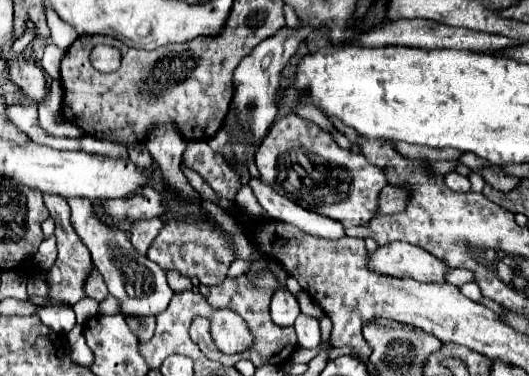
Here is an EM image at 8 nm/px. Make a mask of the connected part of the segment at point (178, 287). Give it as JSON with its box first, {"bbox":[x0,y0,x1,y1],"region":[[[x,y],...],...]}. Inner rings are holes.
{"bbox":[166,270,192,292],"region":[[[175,270],[166,271],[167,281],[174,292],[181,292],[192,289],[192,282],[189,277],[180,275]]]}

